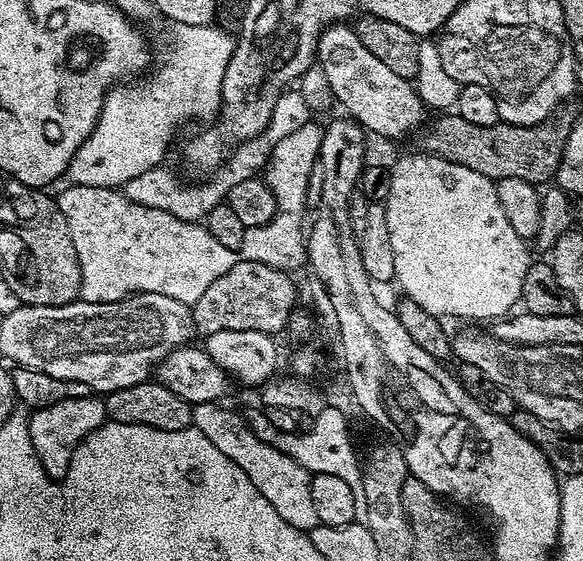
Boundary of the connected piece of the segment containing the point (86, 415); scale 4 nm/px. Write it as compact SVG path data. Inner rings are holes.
M90 394L87 398L67 398L55 406L43 406L28 417L29 444L35 446L37 463L54 482L67 474L75 450L91 433L106 423L104 399Z

